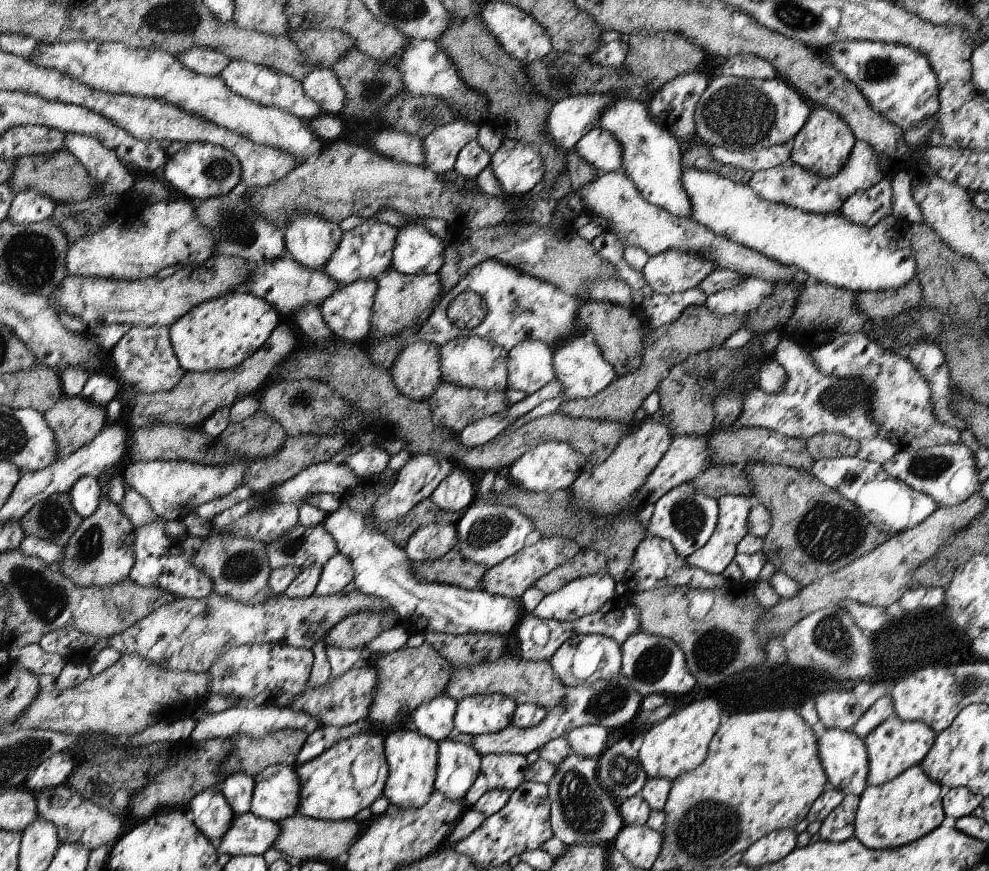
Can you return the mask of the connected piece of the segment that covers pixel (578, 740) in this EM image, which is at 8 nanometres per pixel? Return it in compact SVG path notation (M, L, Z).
M584 725L573 728L567 734L570 748L578 758L596 758L604 754L607 746L607 728L597 725Z

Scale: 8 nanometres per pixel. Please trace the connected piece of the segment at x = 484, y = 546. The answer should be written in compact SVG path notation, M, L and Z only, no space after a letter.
M472 504L463 512L458 522L458 545L462 558L493 567L506 558L514 556L524 548L526 536L535 529L534 522L524 516L516 506L502 506L501 504Z

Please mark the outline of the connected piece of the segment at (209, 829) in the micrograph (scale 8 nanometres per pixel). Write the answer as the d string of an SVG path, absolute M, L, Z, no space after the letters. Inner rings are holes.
M208 788L198 794L188 808L192 812L198 830L213 843L219 842L230 830L236 816L228 799L217 788Z

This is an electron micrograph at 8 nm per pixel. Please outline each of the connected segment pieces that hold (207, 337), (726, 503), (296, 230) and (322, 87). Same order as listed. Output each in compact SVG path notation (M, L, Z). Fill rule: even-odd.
M236 291L195 306L169 328L174 354L181 367L186 373L201 373L240 366L265 345L277 326L278 314L266 299Z
M738 494L721 496L718 501L719 515L716 528L710 536L710 540L706 542L702 548L698 549L694 554L686 557L686 562L698 570L706 570L710 574L721 576L722 572L727 568L736 556L736 546L740 540L748 533L748 517L750 509L755 503L754 496L738 496Z
M300 212L288 220L283 236L294 262L310 270L320 270L330 262L343 234L338 223L328 222L310 212Z
M315 67L304 76L301 83L306 96L318 103L322 113L341 115L346 93L333 69Z

